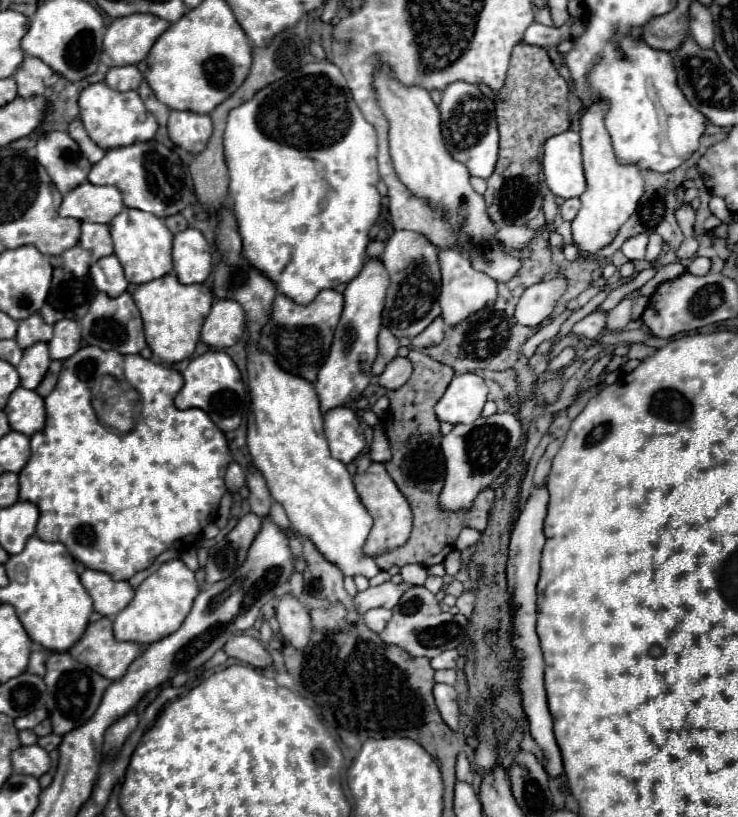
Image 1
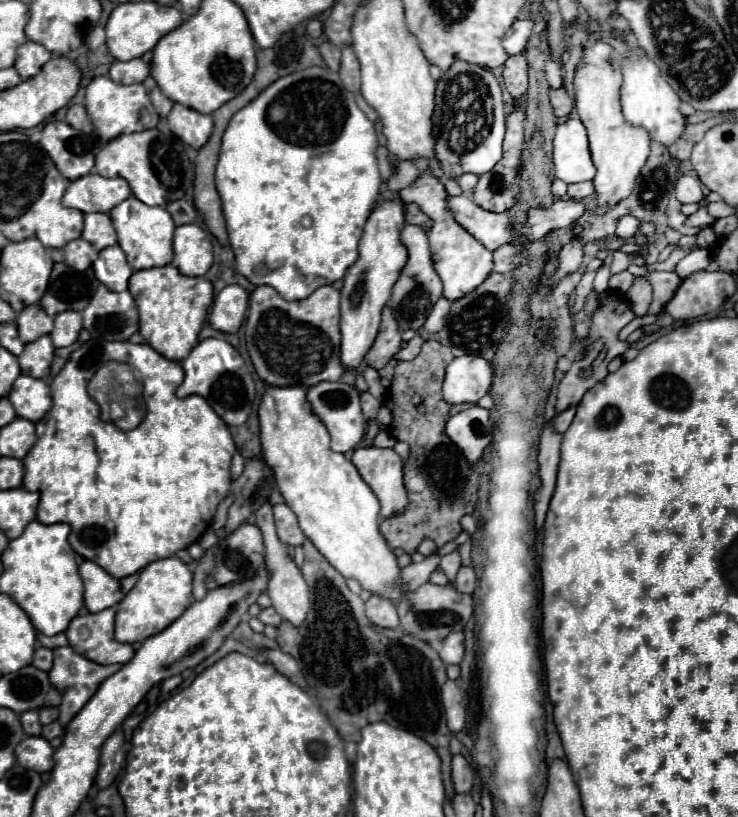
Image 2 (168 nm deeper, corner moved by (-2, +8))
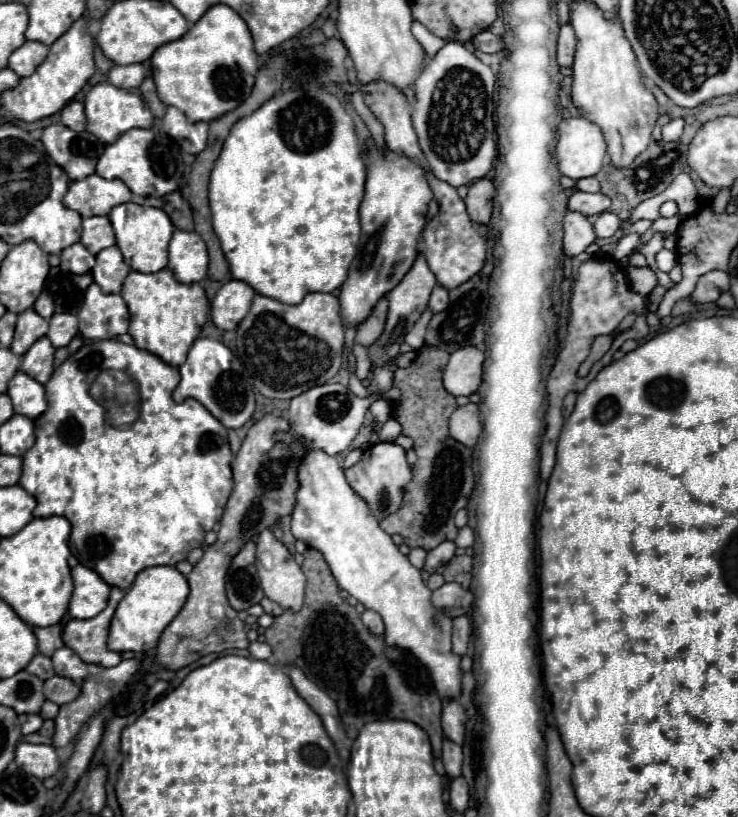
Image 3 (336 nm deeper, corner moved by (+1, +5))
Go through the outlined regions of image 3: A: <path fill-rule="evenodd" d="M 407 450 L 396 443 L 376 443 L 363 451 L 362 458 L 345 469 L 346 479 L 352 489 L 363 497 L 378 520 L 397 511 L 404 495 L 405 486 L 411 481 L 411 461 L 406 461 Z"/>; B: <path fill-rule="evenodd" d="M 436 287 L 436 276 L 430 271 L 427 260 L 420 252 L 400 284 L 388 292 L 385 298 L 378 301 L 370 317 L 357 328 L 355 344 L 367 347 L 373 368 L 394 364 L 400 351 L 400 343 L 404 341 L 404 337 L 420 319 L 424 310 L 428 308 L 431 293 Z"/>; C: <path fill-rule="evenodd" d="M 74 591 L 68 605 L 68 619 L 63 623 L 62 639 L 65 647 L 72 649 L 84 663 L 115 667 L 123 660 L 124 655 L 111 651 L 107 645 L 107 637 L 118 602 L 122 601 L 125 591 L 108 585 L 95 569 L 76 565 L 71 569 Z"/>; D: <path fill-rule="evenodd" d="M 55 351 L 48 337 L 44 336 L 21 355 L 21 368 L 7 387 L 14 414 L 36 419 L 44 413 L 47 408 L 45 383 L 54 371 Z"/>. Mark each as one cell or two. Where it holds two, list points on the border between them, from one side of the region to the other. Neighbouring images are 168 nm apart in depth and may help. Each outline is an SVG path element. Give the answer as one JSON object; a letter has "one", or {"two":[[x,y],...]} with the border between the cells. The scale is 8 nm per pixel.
{"A":"one","B":{"two":[[386,297],[388,309],[383,330],[375,342],[367,348]]},"C":{"two":[[111,586],[109,588],[107,604],[94,616],[82,619],[68,617]]},"D":{"two":[[19,369],[32,377],[44,385]]}}

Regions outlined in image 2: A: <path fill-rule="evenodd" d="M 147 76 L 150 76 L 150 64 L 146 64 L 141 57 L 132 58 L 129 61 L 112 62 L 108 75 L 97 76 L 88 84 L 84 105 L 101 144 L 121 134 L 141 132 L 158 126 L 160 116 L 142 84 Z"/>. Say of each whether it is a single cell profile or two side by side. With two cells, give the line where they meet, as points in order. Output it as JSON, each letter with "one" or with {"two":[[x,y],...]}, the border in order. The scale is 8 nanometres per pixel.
{"A":{"two":[[107,76],[119,83],[141,83]]}}

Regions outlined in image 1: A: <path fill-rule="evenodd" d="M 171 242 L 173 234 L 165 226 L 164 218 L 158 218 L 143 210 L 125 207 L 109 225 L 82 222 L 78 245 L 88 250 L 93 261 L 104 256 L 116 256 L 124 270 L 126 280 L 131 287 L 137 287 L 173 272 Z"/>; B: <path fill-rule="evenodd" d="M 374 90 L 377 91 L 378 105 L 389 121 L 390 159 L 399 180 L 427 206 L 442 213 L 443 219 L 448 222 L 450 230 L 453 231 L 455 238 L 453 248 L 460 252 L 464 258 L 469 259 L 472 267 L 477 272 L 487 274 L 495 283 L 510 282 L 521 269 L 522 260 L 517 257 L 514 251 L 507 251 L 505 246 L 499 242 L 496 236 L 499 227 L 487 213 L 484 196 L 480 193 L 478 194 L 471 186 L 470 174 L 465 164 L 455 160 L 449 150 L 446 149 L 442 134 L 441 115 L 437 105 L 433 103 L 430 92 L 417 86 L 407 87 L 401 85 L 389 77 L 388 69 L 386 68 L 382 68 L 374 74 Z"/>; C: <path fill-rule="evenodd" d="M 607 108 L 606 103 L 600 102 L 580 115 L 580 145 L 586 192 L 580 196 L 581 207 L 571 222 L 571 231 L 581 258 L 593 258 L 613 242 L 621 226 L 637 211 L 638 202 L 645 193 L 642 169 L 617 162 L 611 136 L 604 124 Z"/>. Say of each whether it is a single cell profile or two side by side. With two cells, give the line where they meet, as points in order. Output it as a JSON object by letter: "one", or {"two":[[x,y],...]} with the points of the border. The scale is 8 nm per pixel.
{"A":{"two":[[108,225],[111,240],[114,254]]},"B":"one","C":"one"}

